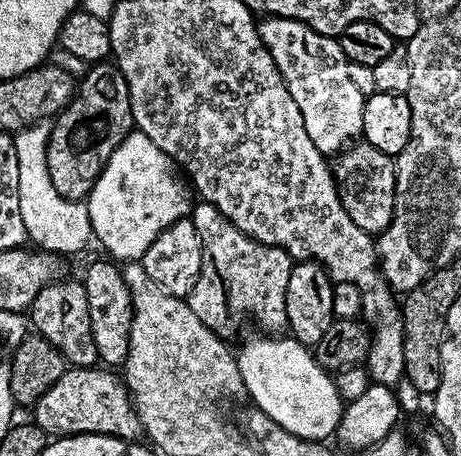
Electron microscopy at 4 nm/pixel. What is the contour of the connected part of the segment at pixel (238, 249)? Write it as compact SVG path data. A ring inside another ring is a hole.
M196 203L189 218L193 226L197 226L203 243L201 274L191 295L186 297L193 314L197 314L209 330L224 338L231 338L247 319L256 320L264 333L282 333L279 331L287 328L285 286L293 263L291 255L277 246L249 238L249 234L237 230L212 204Z

